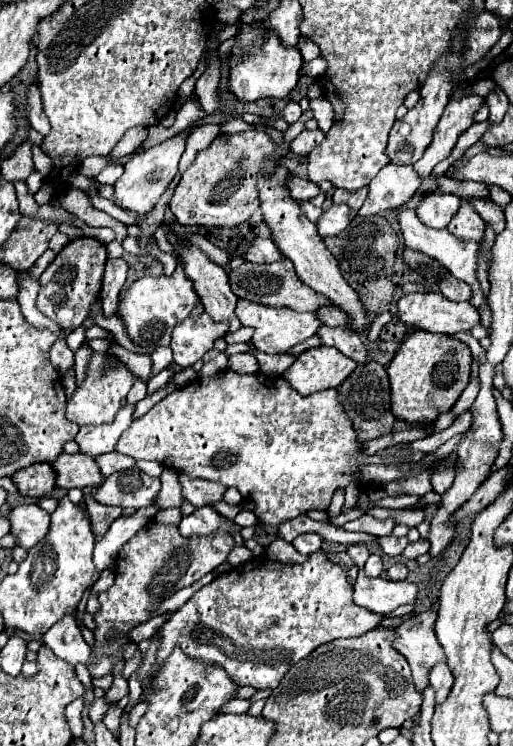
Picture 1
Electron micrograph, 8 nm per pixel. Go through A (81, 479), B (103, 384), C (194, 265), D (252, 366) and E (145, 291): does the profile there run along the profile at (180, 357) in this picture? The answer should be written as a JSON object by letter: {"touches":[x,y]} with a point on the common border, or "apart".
{"A":"apart","B":"apart","C":{"touches":[218,320]},"D":"apart","E":{"touches":[175,327]}}

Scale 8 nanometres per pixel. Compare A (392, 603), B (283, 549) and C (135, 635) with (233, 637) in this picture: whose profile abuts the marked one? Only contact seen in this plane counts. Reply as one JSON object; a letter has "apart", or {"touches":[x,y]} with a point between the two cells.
{"A":{"touches":[362,606]},"B":{"touches":[286,563]},"C":{"touches":[166,621]}}

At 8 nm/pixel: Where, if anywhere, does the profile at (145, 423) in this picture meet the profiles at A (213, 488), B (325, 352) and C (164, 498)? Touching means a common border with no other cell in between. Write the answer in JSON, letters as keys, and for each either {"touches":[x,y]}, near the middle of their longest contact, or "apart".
{"A":{"touches":[203,479]},"B":{"touches":[301,393]},"C":{"touches":[172,468]}}

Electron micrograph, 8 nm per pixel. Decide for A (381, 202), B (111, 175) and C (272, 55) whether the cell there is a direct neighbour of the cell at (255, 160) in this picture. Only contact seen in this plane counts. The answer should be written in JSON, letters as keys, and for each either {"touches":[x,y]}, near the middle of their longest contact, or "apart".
{"A":"apart","B":"apart","C":"apart"}

